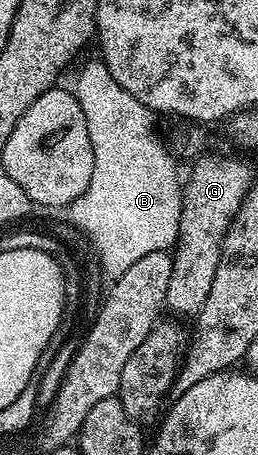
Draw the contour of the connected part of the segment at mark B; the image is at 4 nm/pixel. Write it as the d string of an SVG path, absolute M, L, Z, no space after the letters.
M103 60L95 61L86 63L77 72L74 85L82 116L86 116L86 132L90 132L94 176L90 176L86 192L67 207L66 214L92 241L109 279L115 280L142 256L175 247L180 237L184 192L182 174L180 178L176 171L177 159L165 139L163 142L156 135L157 119L153 111L134 100L110 76Z

